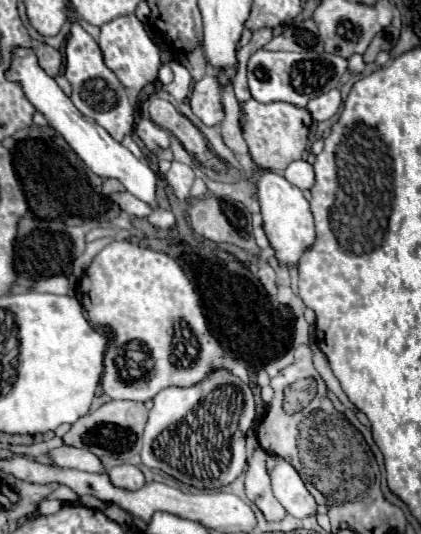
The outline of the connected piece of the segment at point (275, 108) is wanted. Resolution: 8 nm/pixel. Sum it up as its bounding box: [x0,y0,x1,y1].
[239,99,311,171]

